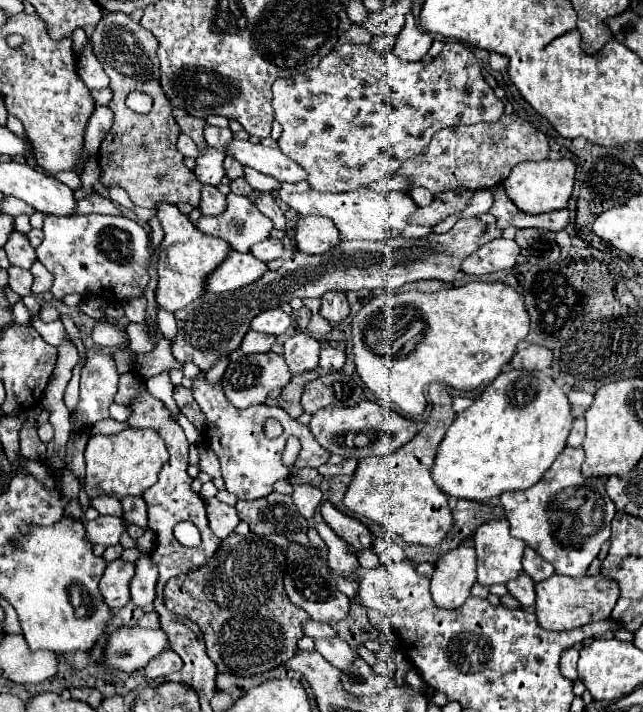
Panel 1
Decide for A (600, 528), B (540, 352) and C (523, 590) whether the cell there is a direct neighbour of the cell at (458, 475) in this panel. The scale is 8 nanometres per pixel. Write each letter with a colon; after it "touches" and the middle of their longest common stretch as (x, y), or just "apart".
A: touches (537, 480)
B: touches (526, 369)
C: apart

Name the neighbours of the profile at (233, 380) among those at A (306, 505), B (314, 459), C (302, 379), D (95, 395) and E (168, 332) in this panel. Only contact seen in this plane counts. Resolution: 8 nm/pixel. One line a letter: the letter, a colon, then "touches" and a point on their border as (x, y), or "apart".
A: apart
B: touches (232, 403)
C: touches (286, 385)
D: apart
E: apart

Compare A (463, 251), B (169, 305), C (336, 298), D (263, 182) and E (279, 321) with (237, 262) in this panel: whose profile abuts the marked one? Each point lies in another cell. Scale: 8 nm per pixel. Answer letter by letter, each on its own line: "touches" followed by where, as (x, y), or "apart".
A: touches (238, 288)
B: touches (215, 271)
C: apart
D: apart
E: apart

